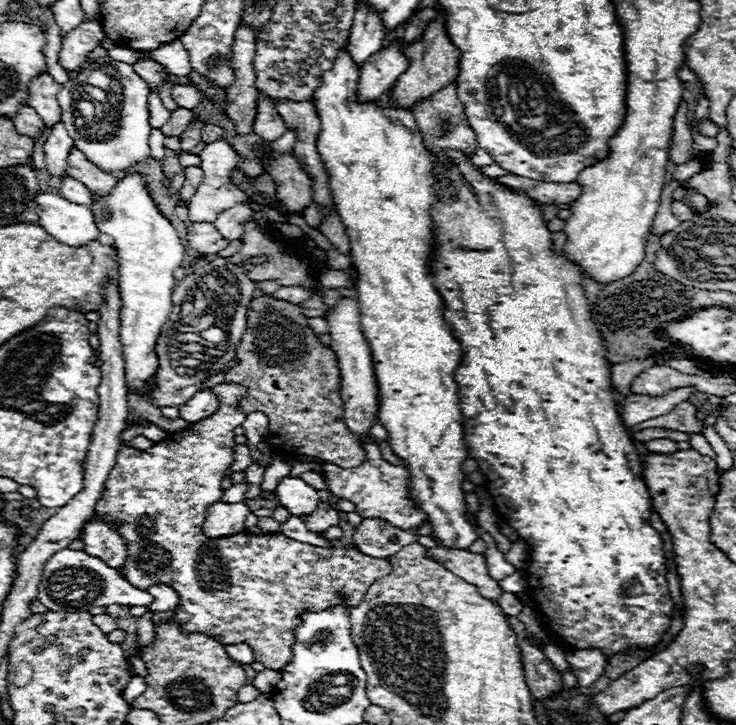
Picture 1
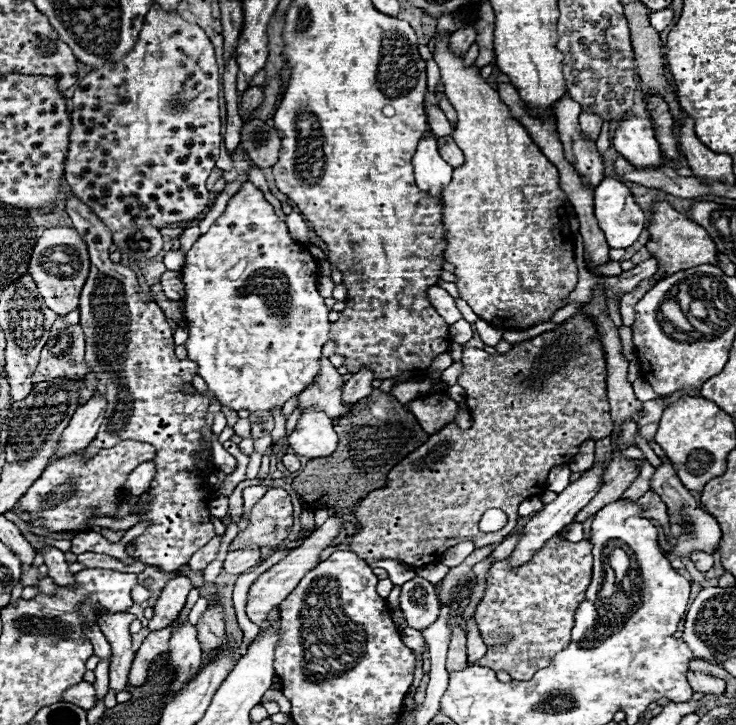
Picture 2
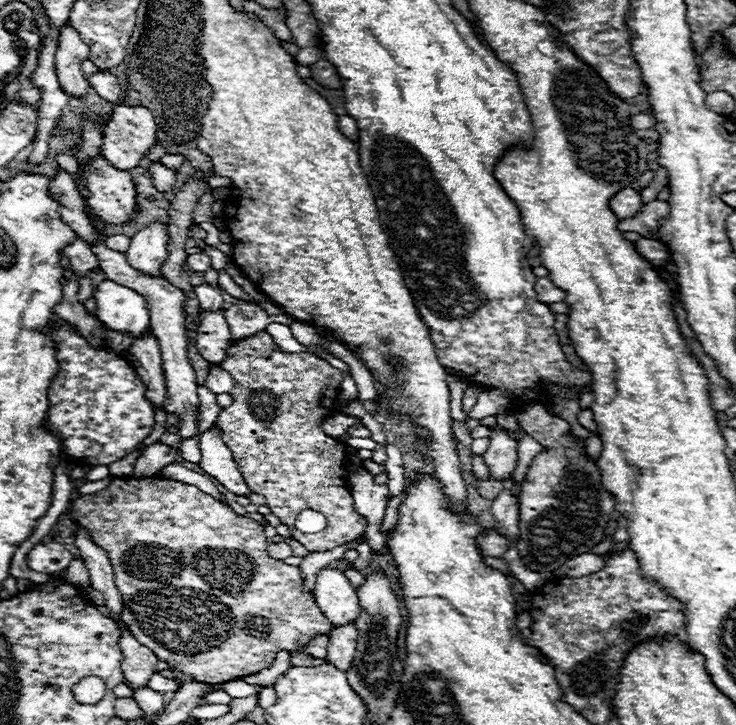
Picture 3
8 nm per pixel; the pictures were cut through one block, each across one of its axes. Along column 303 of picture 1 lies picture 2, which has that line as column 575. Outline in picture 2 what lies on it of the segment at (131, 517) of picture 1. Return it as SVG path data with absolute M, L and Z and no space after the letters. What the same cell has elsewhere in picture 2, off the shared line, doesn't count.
M552 536L534 556L530 562L512 568L508 558L498 560L490 566L486 578L486 592L474 610L474 620L482 634L488 652L478 662L492 670L504 670L514 680L530 680L540 668L550 666L552 658L562 652L572 640L572 626L574 626L574 612L580 602L586 600L586 590L592 580L592 544L590 540L570 542L560 536Z

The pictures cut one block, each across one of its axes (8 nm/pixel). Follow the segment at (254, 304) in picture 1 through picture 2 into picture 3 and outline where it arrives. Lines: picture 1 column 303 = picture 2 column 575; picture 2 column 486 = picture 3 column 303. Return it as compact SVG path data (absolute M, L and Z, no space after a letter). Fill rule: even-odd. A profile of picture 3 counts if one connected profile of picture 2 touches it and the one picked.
M266 332L248 336L248 340L238 340L228 350L228 358L220 364L220 368L224 368L234 378L234 388L230 390L234 402L220 412L218 424L222 428L222 440L232 450L234 462L238 464L248 488L266 498L270 512L278 516L280 522L290 528L292 538L300 540L300 544L304 544L310 552L332 550L360 538L366 530L366 520L354 510L352 494L348 490L348 448L322 430L322 422L336 414L340 384L344 380L342 372L314 354L288 354L276 350L274 340ZM302 510L322 512L328 520L326 528L318 534L302 534L296 530L294 522Z

